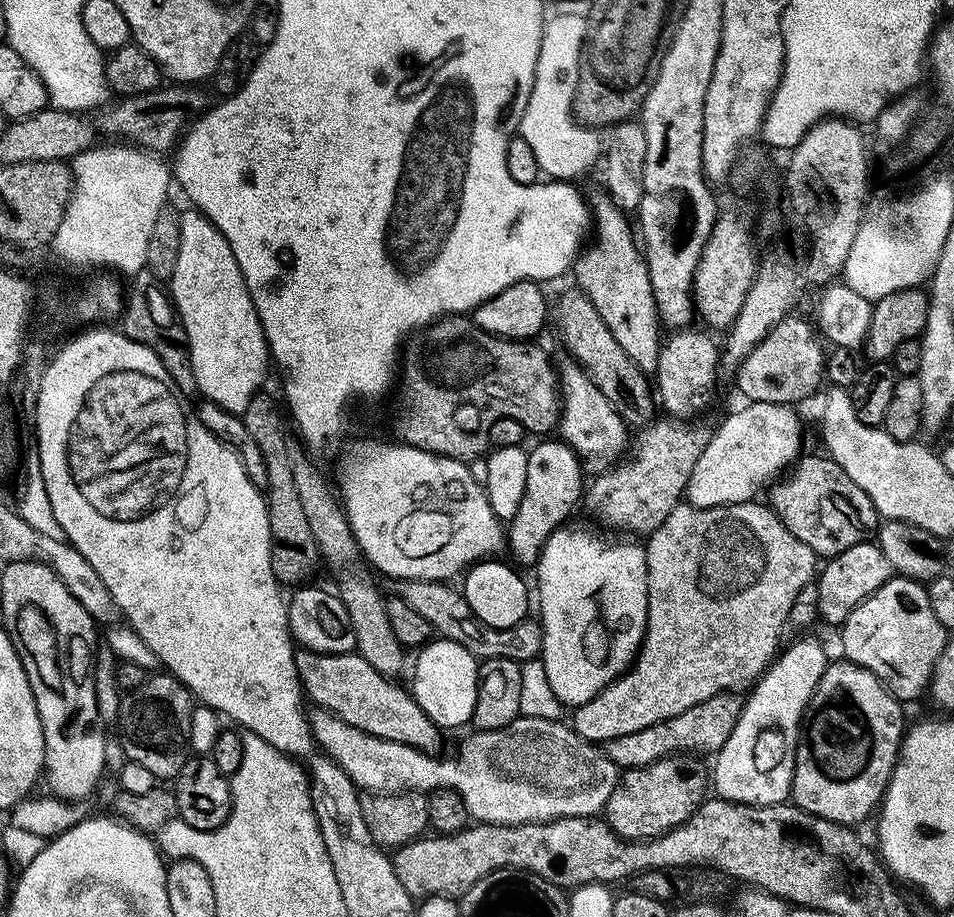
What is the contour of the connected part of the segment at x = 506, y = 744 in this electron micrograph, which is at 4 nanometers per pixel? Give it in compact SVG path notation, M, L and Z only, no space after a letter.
M316 710L311 713L310 723L312 726L312 737L315 738L320 751L324 752L344 773L349 776L357 789L365 792L423 792L425 794L436 791L437 788L449 788L454 790L462 798L462 802L466 806L469 817L473 821L481 824L533 824L538 821L557 820L558 817L582 817L599 815L607 804L610 794L613 793L614 786L620 777L619 767L606 757L601 747L589 740L584 740L577 735L574 728L563 721L540 719L538 717L530 717L520 715L514 722L510 722L510 726L502 726L498 730L486 730L478 732L469 731L469 736L460 744L456 756L440 756L441 754L429 754L422 752L410 745L402 745L394 741L386 741L382 738L372 737L362 730L355 729L354 726L348 725L342 718L335 716L334 713Z

